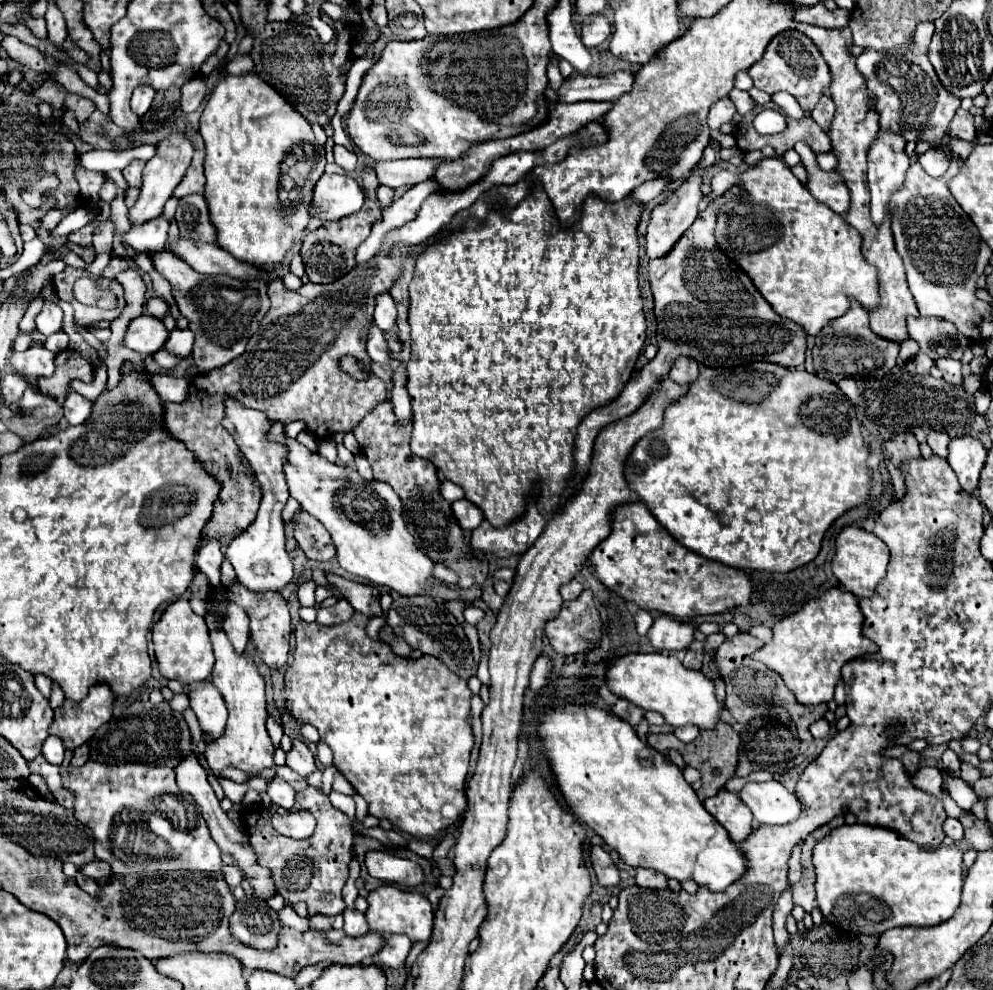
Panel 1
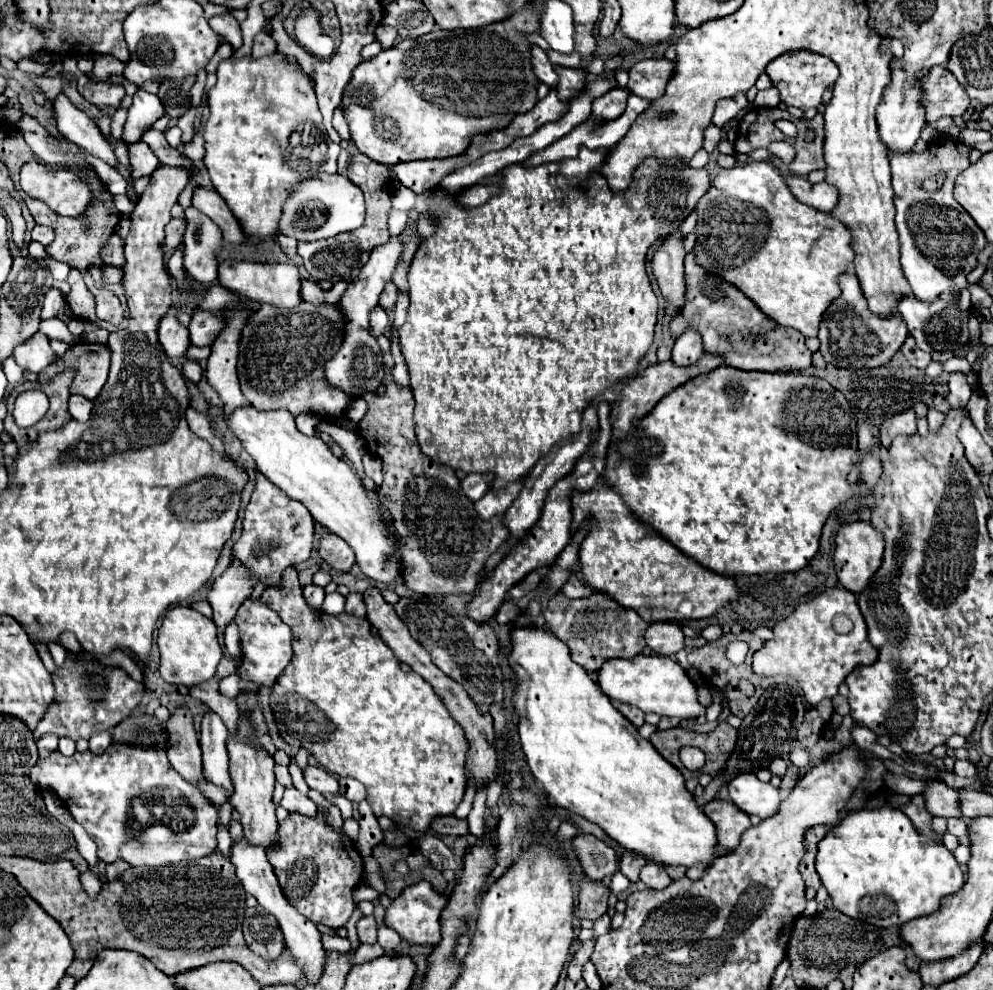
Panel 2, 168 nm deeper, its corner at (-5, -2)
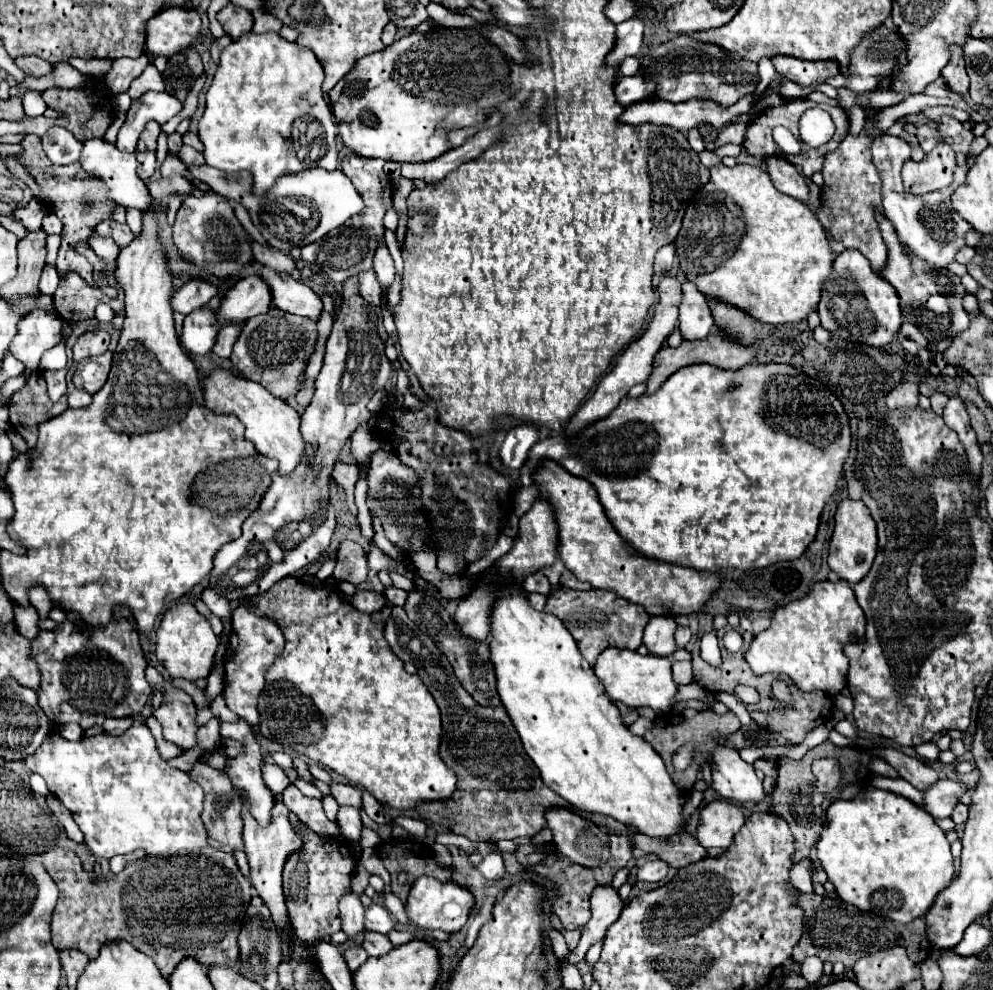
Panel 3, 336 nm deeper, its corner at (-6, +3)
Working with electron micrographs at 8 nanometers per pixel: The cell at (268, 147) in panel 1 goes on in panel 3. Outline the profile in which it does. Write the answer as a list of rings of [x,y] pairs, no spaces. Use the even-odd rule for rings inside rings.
[[[246,32],[242,38],[226,46],[220,54],[212,86],[206,92],[204,116],[198,122],[198,136],[204,144],[206,164],[222,172],[252,172],[256,194],[264,194],[272,188],[276,178],[282,174],[294,174],[314,166],[336,170],[336,122],[332,122],[330,106],[322,94],[322,78],[324,74],[316,54],[312,50],[302,50],[296,42],[284,40],[278,32]]]

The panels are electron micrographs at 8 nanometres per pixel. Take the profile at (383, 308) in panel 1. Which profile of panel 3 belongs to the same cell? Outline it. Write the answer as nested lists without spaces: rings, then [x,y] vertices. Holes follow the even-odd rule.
[[[380,246],[374,254],[374,270],[378,274],[378,282],[382,286],[390,286],[394,282],[394,260],[386,246]]]

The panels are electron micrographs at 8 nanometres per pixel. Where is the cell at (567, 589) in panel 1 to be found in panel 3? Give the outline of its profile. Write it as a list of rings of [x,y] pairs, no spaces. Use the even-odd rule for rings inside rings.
[[[568,570],[560,576],[560,584],[575,590],[588,591],[592,589],[592,586],[588,582],[580,582],[580,580],[576,580],[574,574],[568,572]]]

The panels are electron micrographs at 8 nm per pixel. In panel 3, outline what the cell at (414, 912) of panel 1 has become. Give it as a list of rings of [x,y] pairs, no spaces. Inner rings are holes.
[[[420,876],[410,888],[410,894],[406,900],[406,914],[408,914],[410,922],[418,924],[420,928],[458,932],[464,928],[472,906],[474,906],[474,896],[468,888],[464,888],[452,880],[440,882],[432,876]]]

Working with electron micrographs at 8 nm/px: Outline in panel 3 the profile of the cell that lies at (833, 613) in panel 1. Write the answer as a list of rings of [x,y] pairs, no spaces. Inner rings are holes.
[[[846,580],[816,582],[808,596],[774,612],[770,628],[754,636],[744,658],[754,674],[786,674],[802,692],[822,690],[834,696],[846,686],[848,658],[842,648],[850,642],[852,634],[864,636],[864,624],[864,612]]]

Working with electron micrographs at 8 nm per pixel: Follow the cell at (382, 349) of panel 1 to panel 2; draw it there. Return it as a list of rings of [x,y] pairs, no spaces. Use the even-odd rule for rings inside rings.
[[[375,307],[375,309],[371,311],[371,315],[369,315],[369,321],[371,321],[369,333],[371,333],[373,337],[379,337],[379,335],[383,335],[383,333],[387,331],[387,327],[389,327],[387,313],[385,313],[381,307]]]

